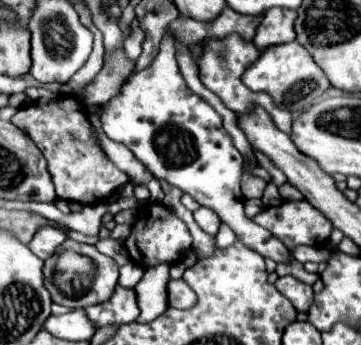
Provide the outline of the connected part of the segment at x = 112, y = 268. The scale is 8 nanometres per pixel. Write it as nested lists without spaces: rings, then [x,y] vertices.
[[[66,241],[56,253],[44,261],[44,287],[50,291],[52,301],[70,309],[88,307],[102,303],[112,297],[118,285],[118,265],[108,255],[102,255],[94,249],[94,245]]]

